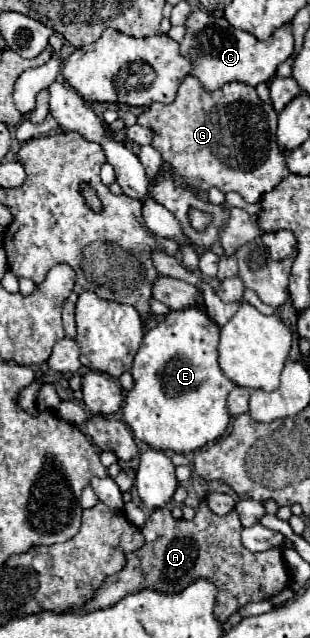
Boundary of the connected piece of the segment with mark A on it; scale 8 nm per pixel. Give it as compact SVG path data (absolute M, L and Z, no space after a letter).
M204 500L200 502L200 508L192 520L178 520L168 508L158 508L142 526L146 544L140 550L126 554L126 566L118 574L106 578L98 594L94 594L94 598L82 610L112 606L118 602L118 598L124 598L126 594L146 586L154 586L156 590L182 590L194 582L194 578L202 576L210 578L218 586L220 592L216 614L220 622L226 622L236 612L236 608L242 608L248 602L278 596L290 586L290 574L282 552L278 548L258 554L250 552L242 546L240 534L242 526L234 510L226 516L216 516L208 510Z

